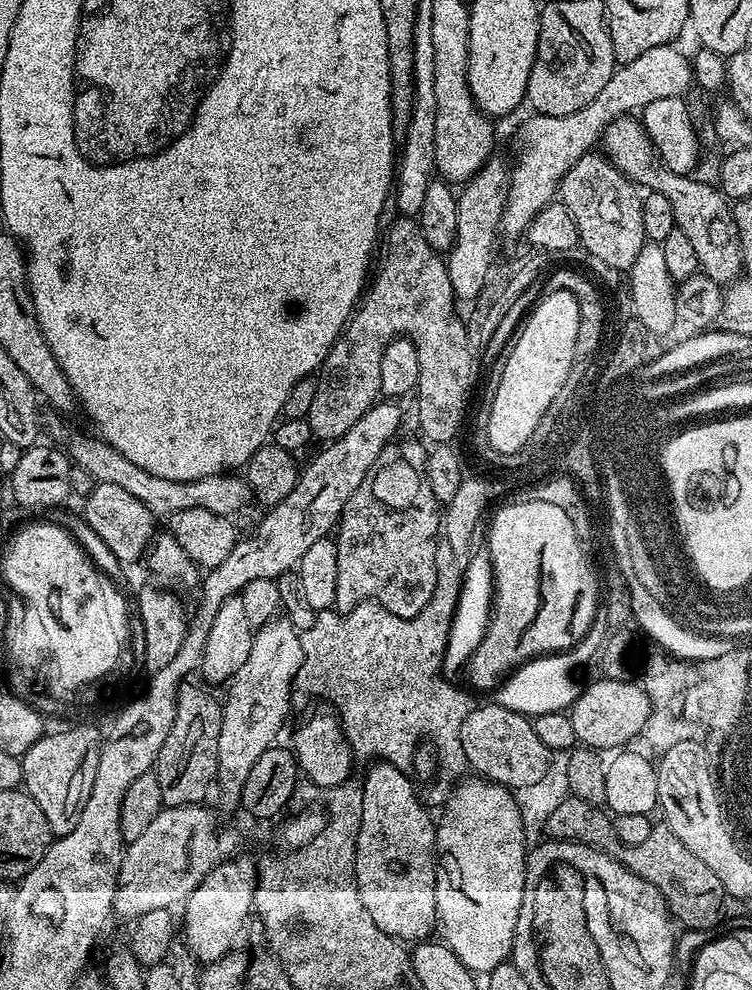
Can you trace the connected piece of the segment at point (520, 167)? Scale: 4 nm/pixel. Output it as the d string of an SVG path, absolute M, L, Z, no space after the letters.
M663 44L654 46L654 50L646 50L646 54L638 54L638 58L630 62L620 64L610 82L602 86L598 98L582 106L582 110L565 116L529 115L529 120L521 126L516 136L520 145L516 148L516 165L513 163L508 173L508 196L504 199L504 213L500 219L503 235L525 235L534 214L557 199L560 183L570 166L593 151L606 126L622 115L639 113L650 106L650 102L658 102L658 98L683 97L693 84L689 57L684 57L676 46Z

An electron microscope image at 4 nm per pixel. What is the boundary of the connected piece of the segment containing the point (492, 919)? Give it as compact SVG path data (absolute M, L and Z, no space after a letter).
M464 778L449 791L446 796L446 803L443 805L444 817L436 824L436 918L439 924L439 939L454 953L473 974L487 974L493 972L498 965L505 963L511 957L512 943L514 942L514 930L518 922L518 910L522 906L522 894L526 882L526 866L528 865L528 852L524 848L524 835L526 829L519 806L516 804L516 797L507 788L496 784L493 780L483 778Z

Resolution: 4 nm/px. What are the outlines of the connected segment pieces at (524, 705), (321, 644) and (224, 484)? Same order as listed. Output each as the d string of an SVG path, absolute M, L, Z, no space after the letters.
M597 605L595 618L587 633L579 643L561 653L536 657L511 673L495 691L495 703L507 709L522 713L530 718L538 714L561 712L569 709L573 701L580 696L582 684L579 684L574 672L592 661L599 653L604 640L610 631L608 614L605 605Z
M375 602L356 604L349 612L318 612L314 626L300 633L304 661L296 675L295 691L317 696L320 700L329 700L335 715L340 717L344 737L353 753L357 757L365 756L368 762L383 762L393 764L395 768L411 769L422 744L420 739L425 736L432 740L428 742L438 761L438 777L442 783L451 785L469 771L466 754L462 754L460 737L464 708L468 708L468 704L464 704L464 696L460 696L464 688L459 687L456 692L452 692L452 686L448 688L448 708L444 708L444 683L449 679L448 676L440 680L440 700L436 700L436 708L428 704L432 696L424 696L424 692L432 692L432 688L424 688L424 660L428 660L428 672L432 672L432 664L443 667L444 655L440 648L447 648L444 632L450 634L450 628L440 628L440 616L415 616L403 620Z
M68 432L64 436L62 447L68 453L68 459L73 465L88 471L96 482L122 486L122 490L134 494L134 498L138 498L138 502L145 504L157 518L167 518L178 514L178 510L194 510L195 508L210 510L214 514L232 518L235 517L235 512L242 511L248 503L251 505L254 500L252 488L247 479L240 477L239 480L239 475L236 474L198 478L194 482L170 482L146 474L141 468L134 466L134 462L118 454L114 446L110 446L105 440L99 438L87 440L80 432Z

